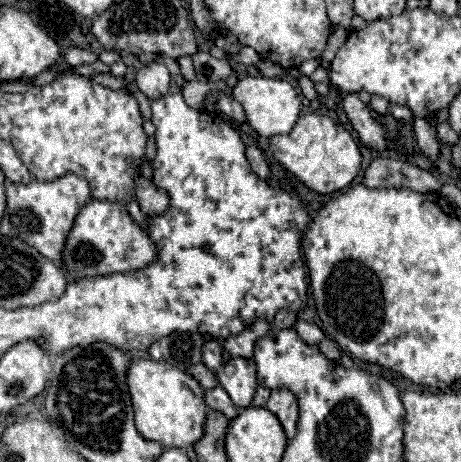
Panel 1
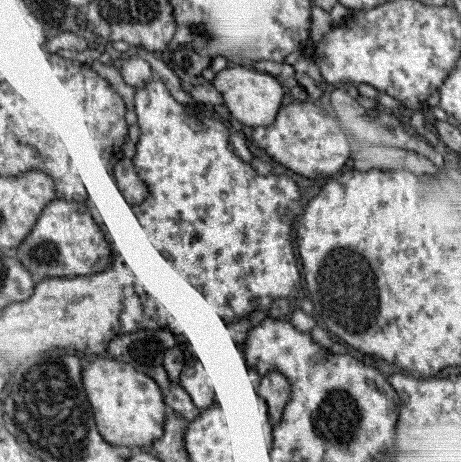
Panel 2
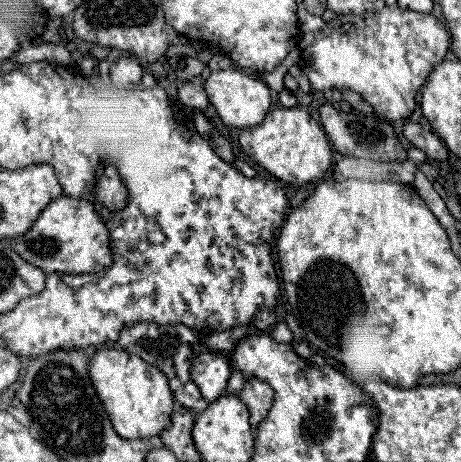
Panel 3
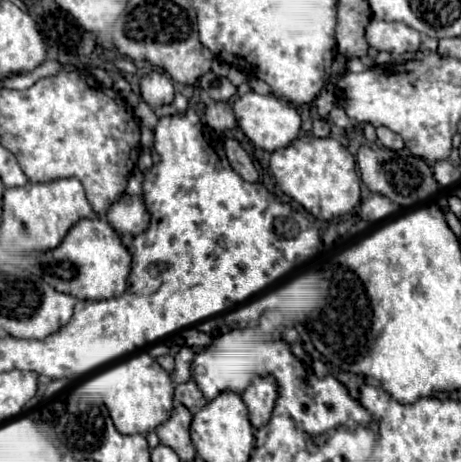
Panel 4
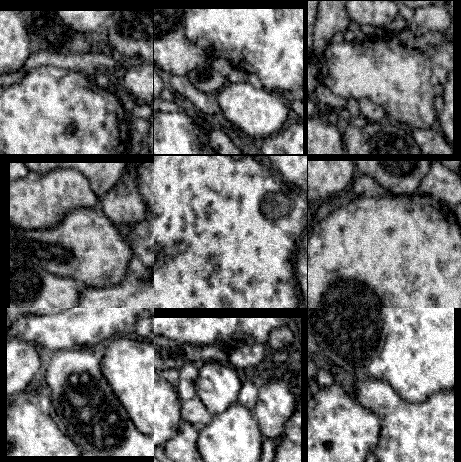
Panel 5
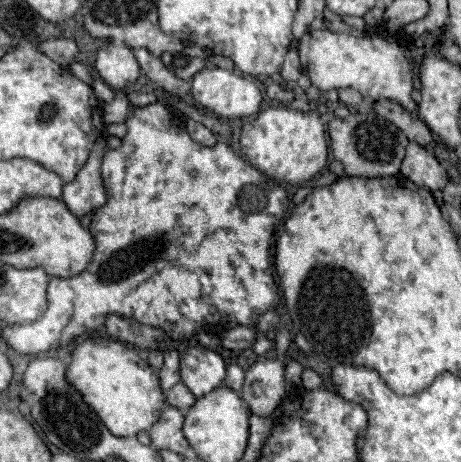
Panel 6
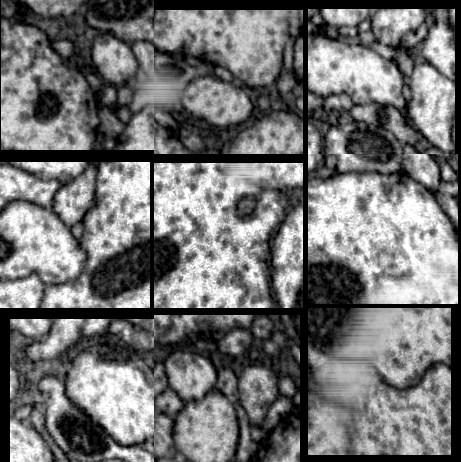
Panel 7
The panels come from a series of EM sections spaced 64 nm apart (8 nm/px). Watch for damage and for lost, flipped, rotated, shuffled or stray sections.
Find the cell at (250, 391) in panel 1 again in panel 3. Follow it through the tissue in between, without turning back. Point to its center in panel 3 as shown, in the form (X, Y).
(210, 371)

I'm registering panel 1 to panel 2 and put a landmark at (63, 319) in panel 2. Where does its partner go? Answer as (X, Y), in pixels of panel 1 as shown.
(100, 317)

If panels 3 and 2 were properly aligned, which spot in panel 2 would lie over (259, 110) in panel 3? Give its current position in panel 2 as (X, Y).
(269, 105)

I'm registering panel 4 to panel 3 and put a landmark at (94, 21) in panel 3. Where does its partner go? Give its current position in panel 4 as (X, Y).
(129, 36)

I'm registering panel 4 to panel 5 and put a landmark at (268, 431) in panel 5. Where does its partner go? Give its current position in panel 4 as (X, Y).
(258, 416)

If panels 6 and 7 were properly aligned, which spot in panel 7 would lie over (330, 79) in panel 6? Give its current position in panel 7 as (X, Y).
(324, 87)

